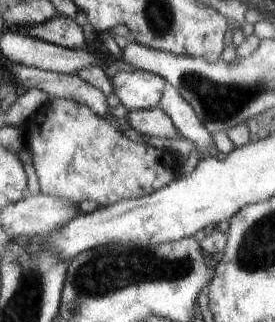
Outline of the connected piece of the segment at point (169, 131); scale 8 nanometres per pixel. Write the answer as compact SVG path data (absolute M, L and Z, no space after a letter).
M152 107L150 110L128 111L128 123L138 131L138 133L159 138L171 138L176 135L182 137L182 133L178 133L178 129L174 127L174 123L170 121L170 117L162 112L160 107Z

